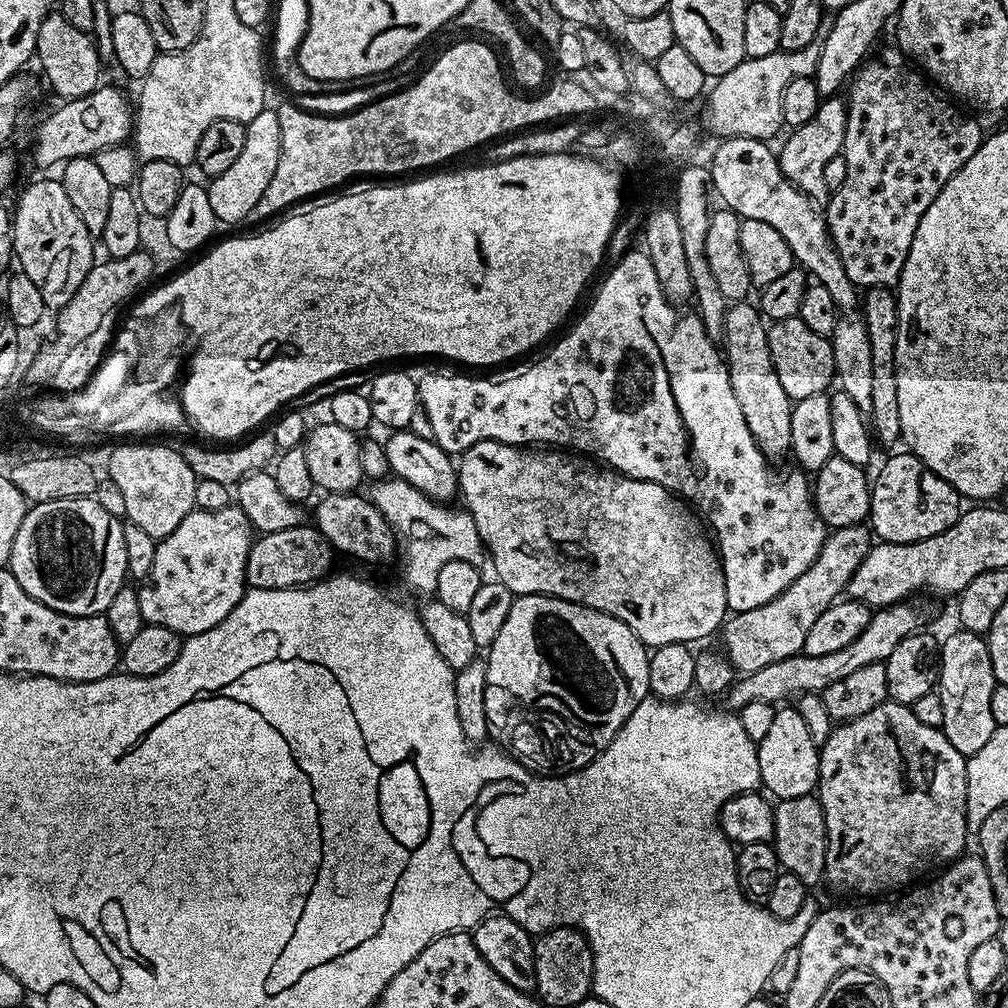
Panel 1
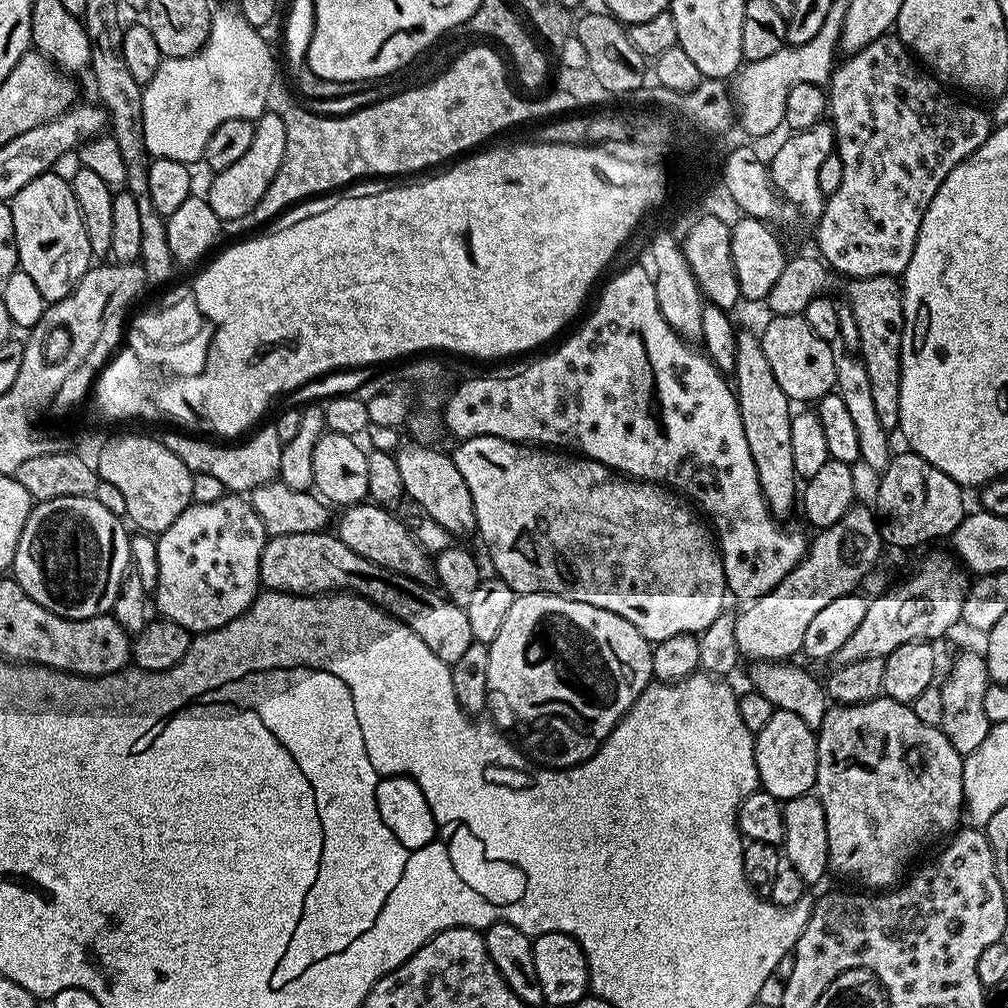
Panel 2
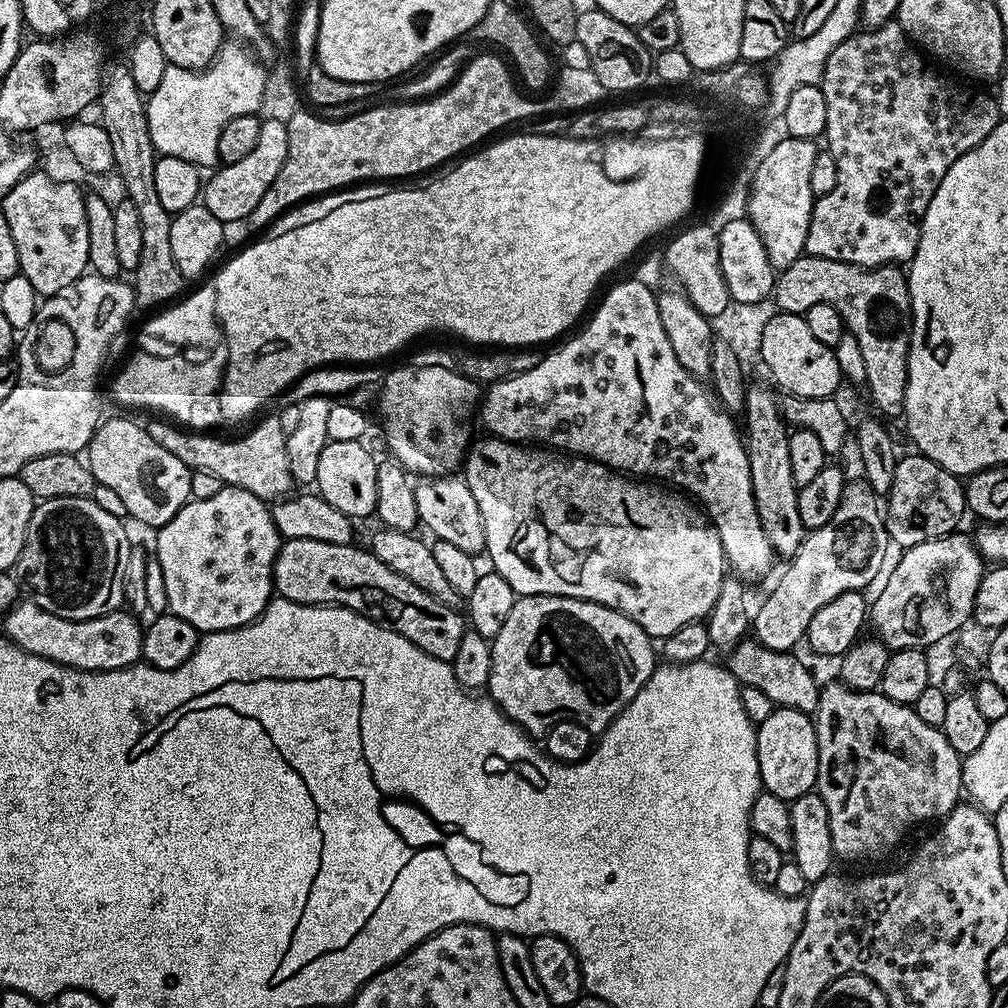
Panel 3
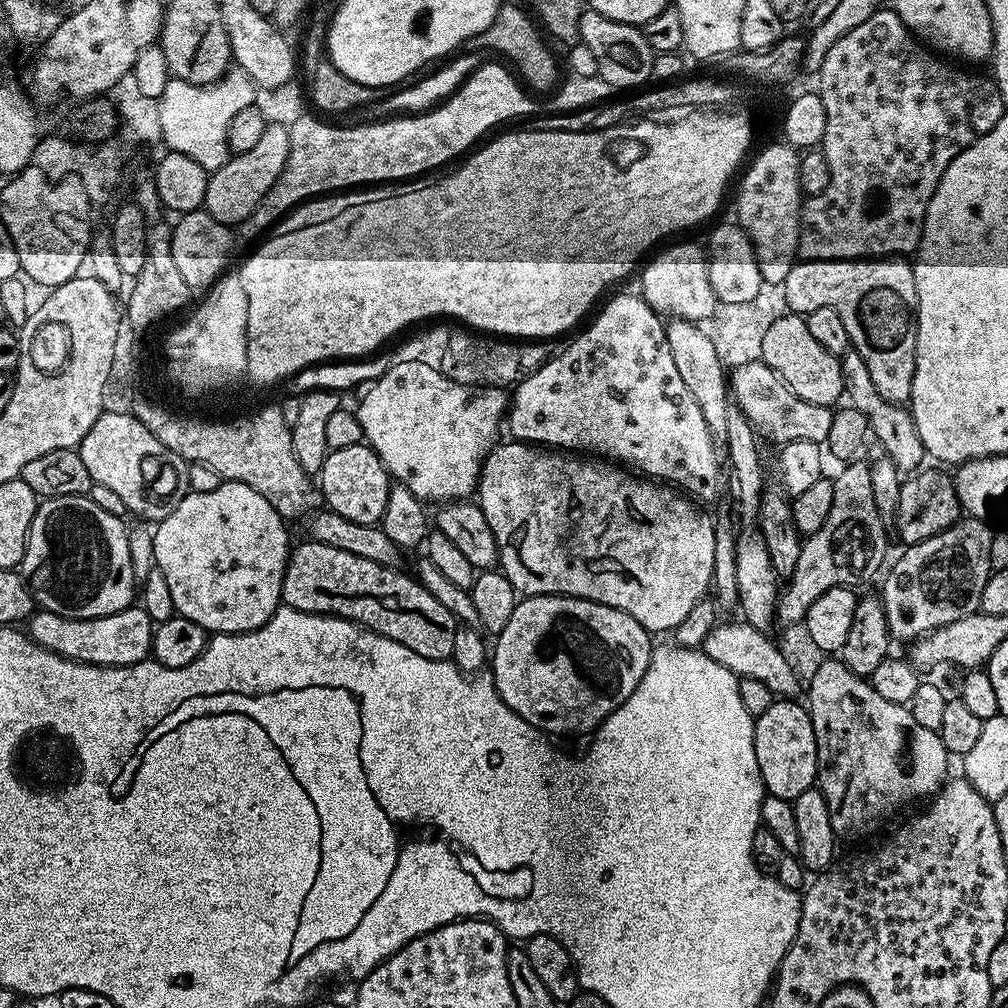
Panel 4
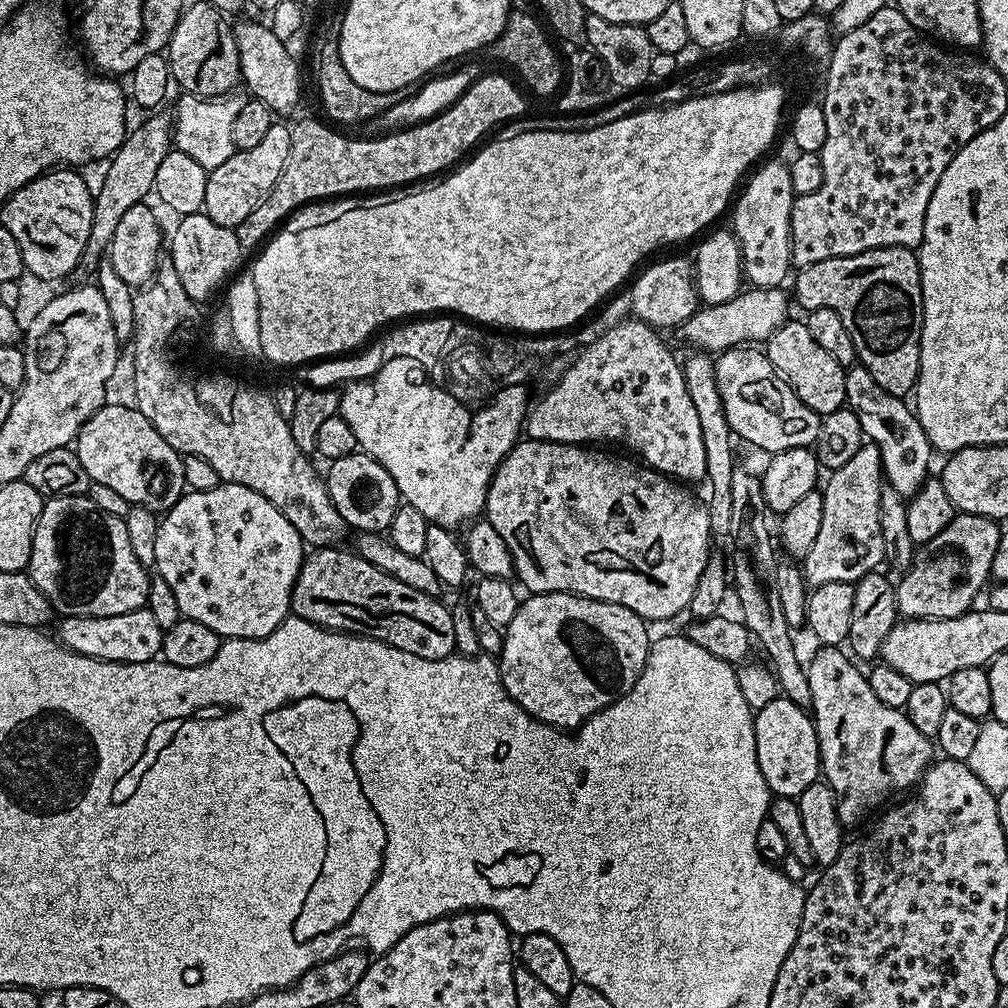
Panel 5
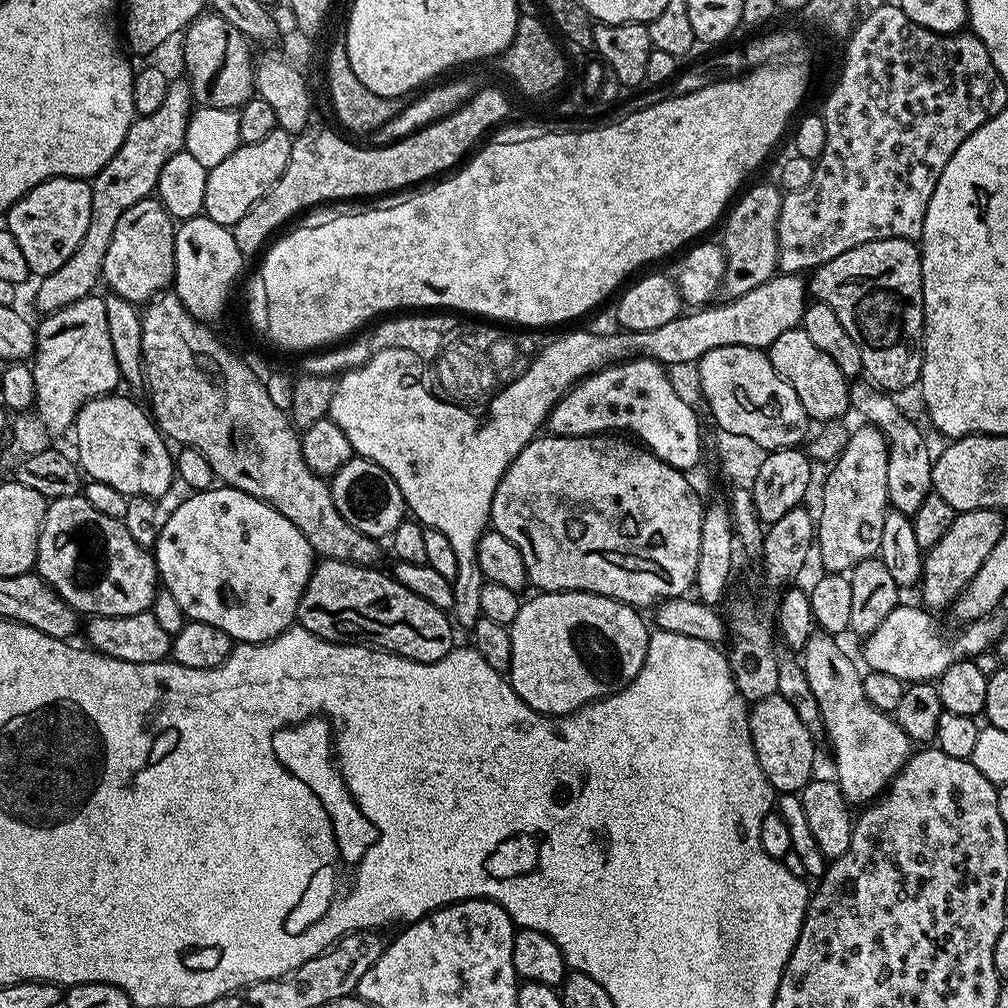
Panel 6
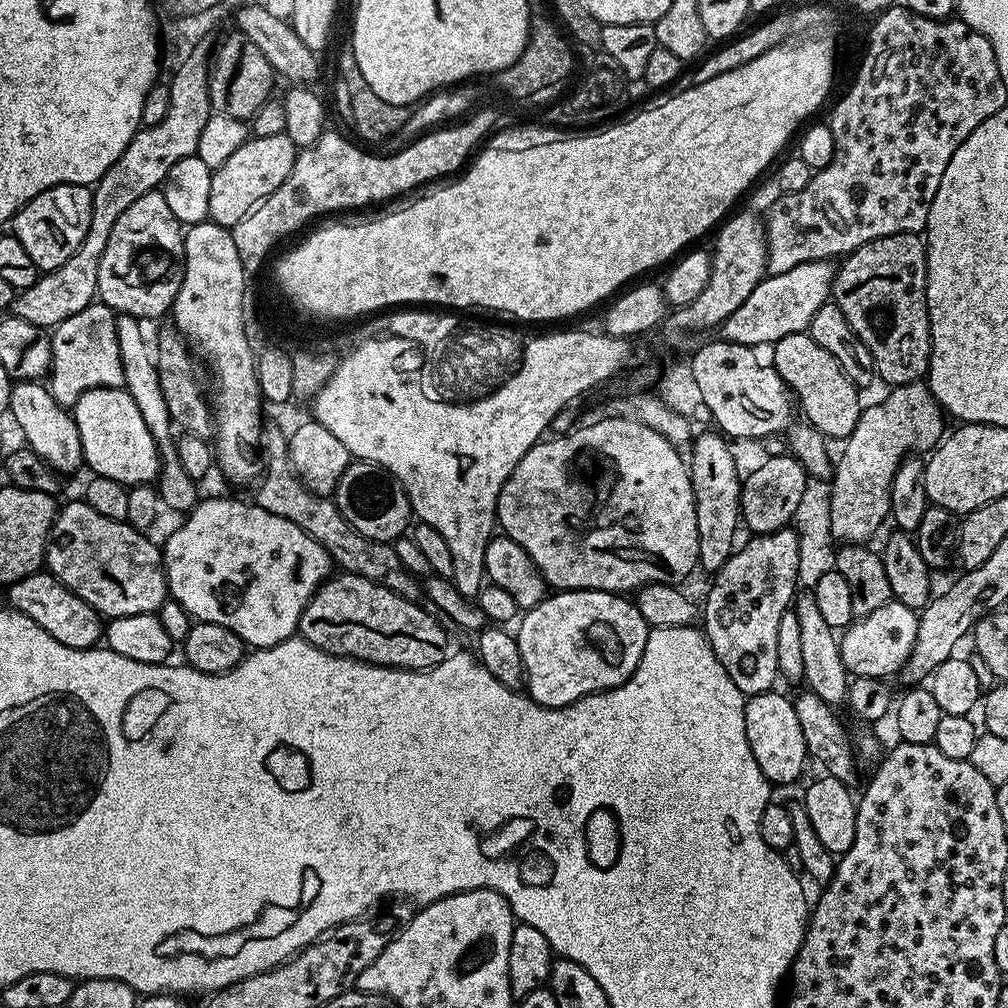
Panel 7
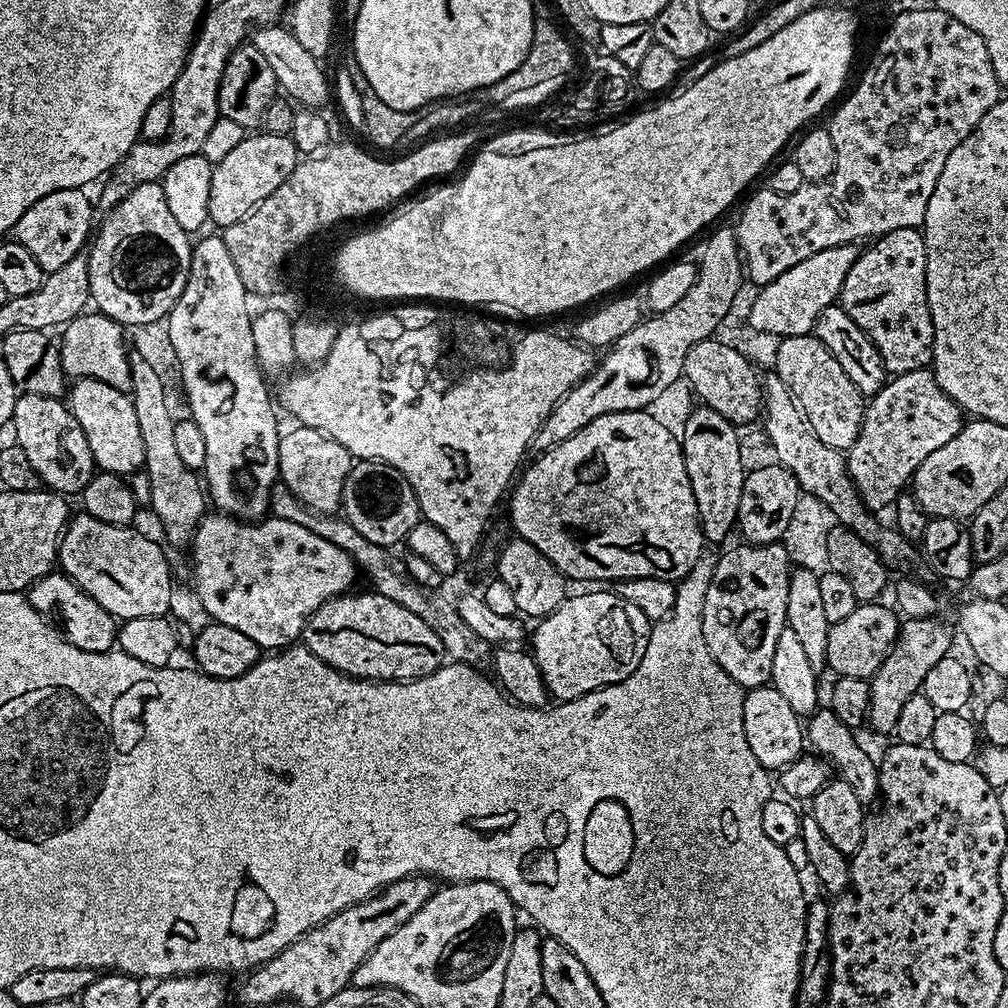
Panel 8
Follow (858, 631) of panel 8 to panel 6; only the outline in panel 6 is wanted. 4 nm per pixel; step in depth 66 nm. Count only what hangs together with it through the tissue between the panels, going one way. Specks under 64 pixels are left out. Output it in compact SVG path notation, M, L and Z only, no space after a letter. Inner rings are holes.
M901 602L894 610L890 610L890 614L886 614L886 618L882 618L879 626L863 641L864 660L871 671L894 674L894 678L905 682L932 682L956 660L979 657L979 652L987 648L989 651L1006 632L999 615L993 614L963 625L960 631L964 632L958 633L956 640L951 640L943 636L939 626L932 621L933 613L920 608Z

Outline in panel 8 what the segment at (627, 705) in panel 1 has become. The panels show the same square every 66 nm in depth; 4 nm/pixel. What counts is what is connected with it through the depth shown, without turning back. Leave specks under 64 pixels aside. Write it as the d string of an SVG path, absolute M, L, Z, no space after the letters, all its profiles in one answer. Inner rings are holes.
M612 590L569 595L537 624L530 632L530 655L548 687L549 697L560 702L590 694L606 684L617 684L634 674L642 654L646 654L650 631L646 614Z

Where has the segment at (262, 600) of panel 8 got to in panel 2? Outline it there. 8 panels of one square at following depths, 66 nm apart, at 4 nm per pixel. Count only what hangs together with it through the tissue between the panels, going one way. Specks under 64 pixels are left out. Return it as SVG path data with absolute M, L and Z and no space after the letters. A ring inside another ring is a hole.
M226 494L218 502L209 504L189 504L164 532L159 533L158 582L154 593L154 608L166 620L178 622L178 626L193 634L209 632L226 626L238 618L256 601L262 591L260 583L260 563L262 550L269 540L268 531L262 526L262 518L254 514L251 503L243 495Z

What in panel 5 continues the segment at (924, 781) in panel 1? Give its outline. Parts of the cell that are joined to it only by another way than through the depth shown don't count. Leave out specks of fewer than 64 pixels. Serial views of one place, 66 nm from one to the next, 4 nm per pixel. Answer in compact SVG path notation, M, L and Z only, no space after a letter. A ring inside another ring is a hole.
M839 647L817 649L806 667L812 699L810 712L820 747L820 770L836 799L841 824L851 826L867 812L875 813L887 796L903 788L911 789L933 763L934 744L914 727L907 712L886 706L874 695L865 673L859 672Z

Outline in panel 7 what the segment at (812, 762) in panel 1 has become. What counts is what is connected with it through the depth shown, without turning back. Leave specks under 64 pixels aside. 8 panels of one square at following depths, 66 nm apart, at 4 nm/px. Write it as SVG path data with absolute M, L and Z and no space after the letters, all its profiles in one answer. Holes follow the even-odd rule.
M779 690L747 697L744 702L744 717L746 742L750 742L754 762L758 762L768 783L773 786L794 783L803 774L804 760L807 761L809 755L802 738L802 726L798 726L798 714L794 714L792 700L784 697Z

